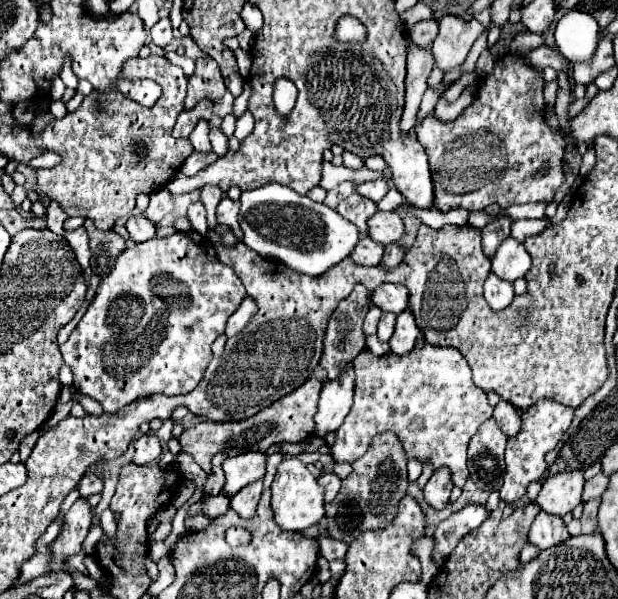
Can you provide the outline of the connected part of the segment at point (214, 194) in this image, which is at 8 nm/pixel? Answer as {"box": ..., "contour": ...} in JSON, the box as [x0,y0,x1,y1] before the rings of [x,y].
{"box":[201,187,223,229],"contour":[[[203,187],[201,189],[201,203],[203,203],[205,211],[207,211],[207,223],[209,223],[211,229],[217,225],[217,221],[215,221],[215,207],[221,201],[221,197],[223,197],[223,193],[221,193],[219,187]]]}

